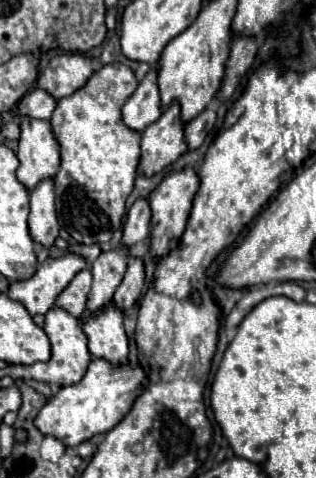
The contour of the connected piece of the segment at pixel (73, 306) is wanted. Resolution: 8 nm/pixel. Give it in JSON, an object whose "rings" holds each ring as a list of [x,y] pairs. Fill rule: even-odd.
{"rings":[[[89,269],[77,273],[75,279],[69,283],[69,287],[65,287],[65,291],[57,297],[55,305],[65,307],[75,317],[83,317],[87,295],[91,289],[91,281],[93,281],[93,275]]]}

